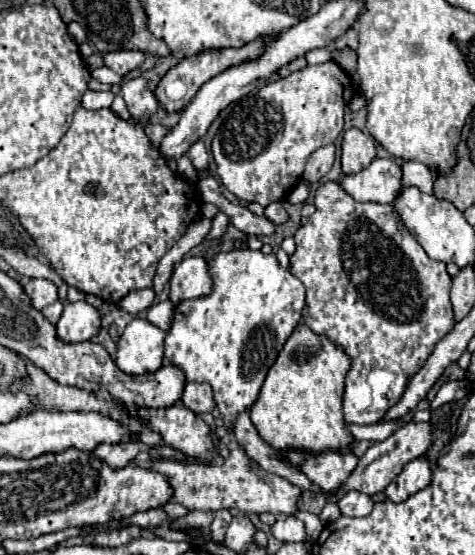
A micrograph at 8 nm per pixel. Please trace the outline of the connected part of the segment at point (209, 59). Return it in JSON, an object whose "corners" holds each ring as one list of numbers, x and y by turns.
{"corners":[[268,36,268,38,256,38,254,42,248,42,246,46,242,48,224,48,224,50,206,50,206,52,200,52,196,56,190,56,190,58,184,58,182,62,178,62,174,68,170,68,164,78,158,82,154,94,158,98,158,104,160,108,164,108,166,112,180,112,182,108,186,108,186,104,196,96,198,88,208,82,210,78,218,76,220,72,224,72,226,68,230,66,238,66,242,62,248,62,248,60,256,60,262,56,264,48,266,48,266,40,274,40,274,36]]}

